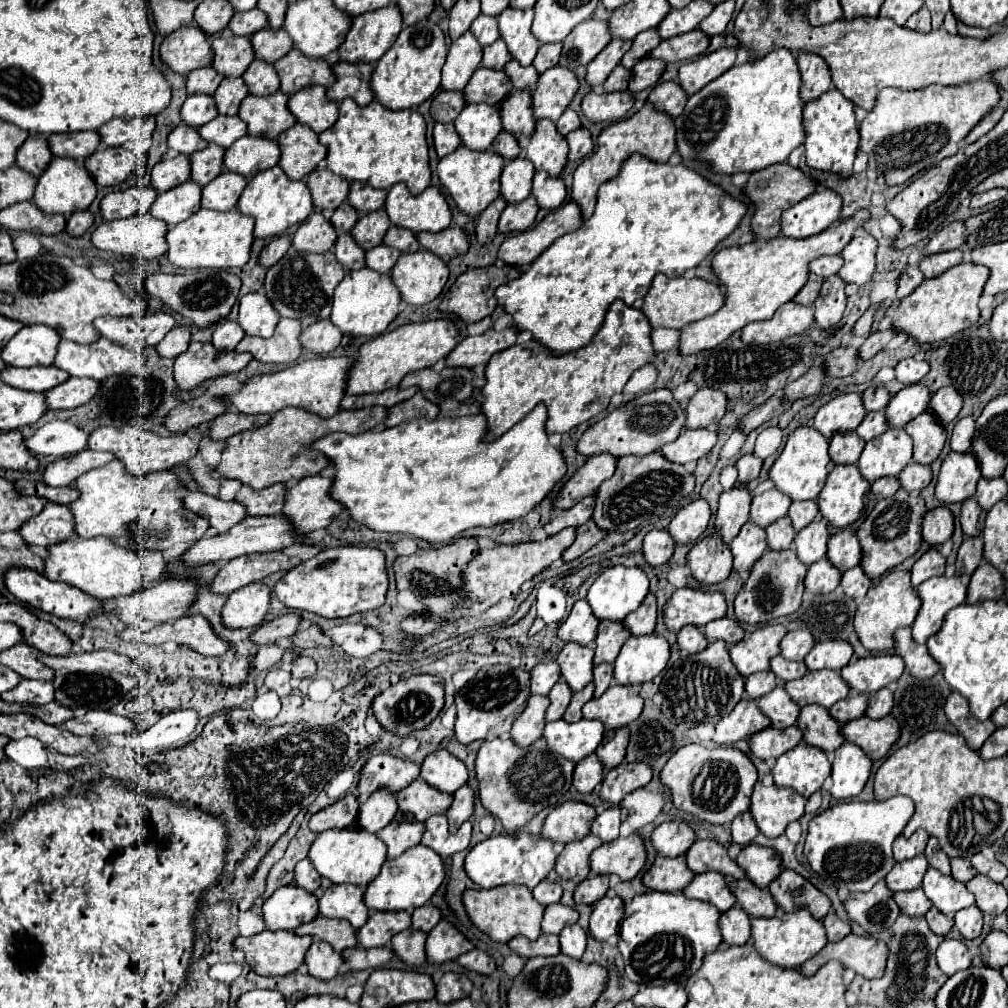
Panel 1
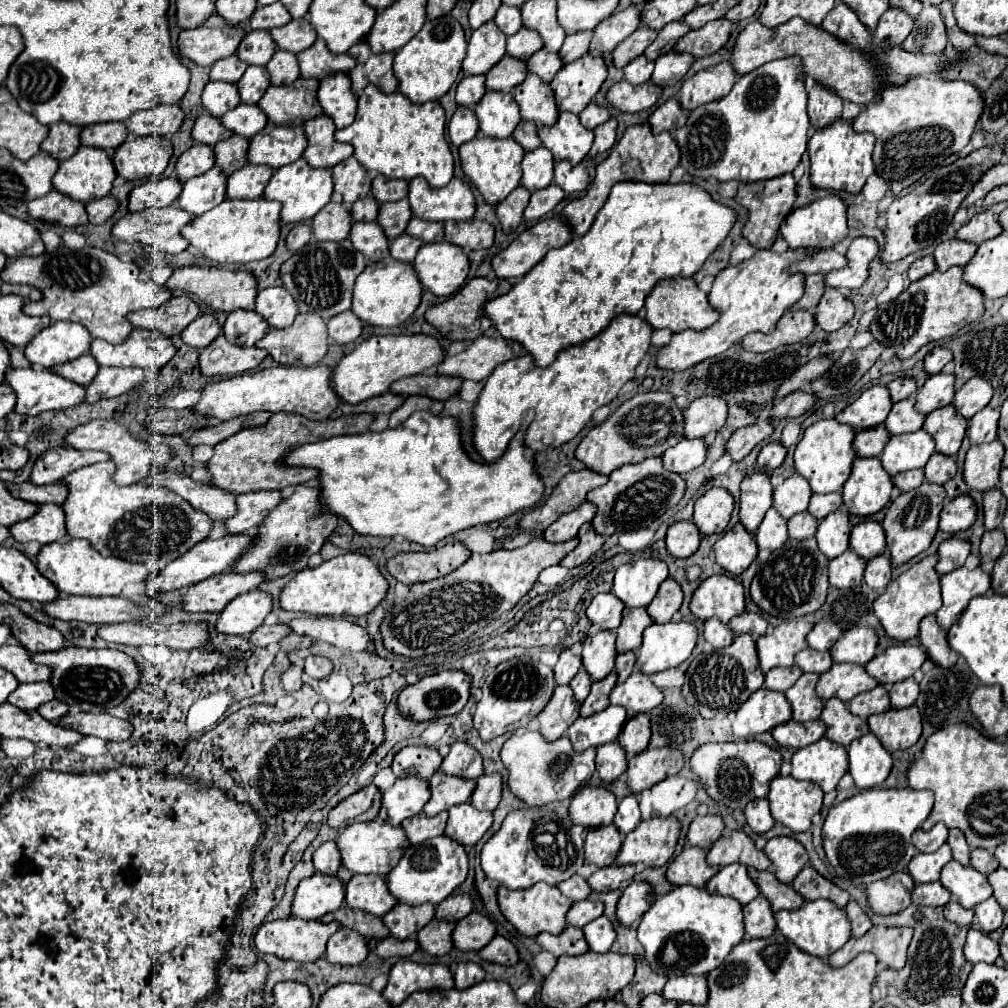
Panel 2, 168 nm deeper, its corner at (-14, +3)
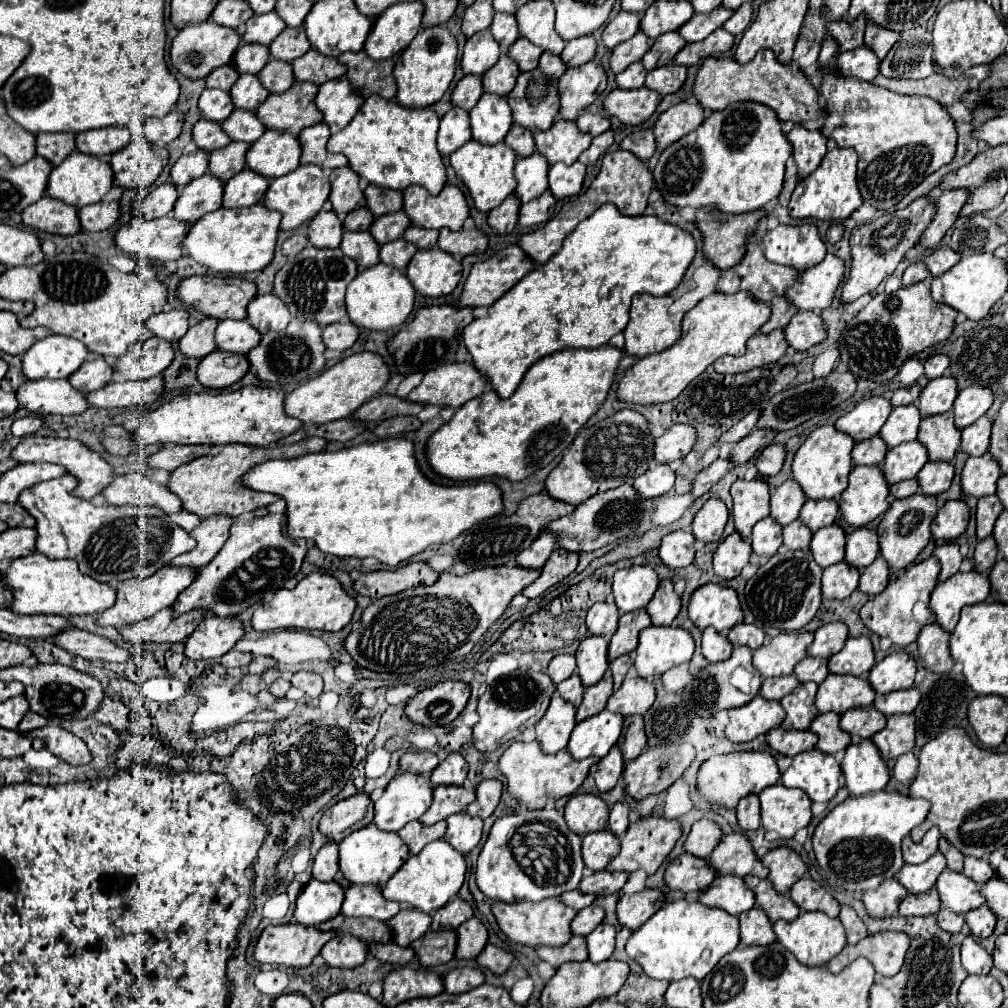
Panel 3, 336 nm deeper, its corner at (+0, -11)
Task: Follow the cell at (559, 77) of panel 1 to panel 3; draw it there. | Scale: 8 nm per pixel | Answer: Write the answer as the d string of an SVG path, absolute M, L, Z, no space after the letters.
M588 62L578 68L568 68L558 80L560 94L560 118L576 120L578 112L590 106L606 88L604 68L596 62Z

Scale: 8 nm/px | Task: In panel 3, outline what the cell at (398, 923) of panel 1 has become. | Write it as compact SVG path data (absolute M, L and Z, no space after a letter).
M404 908L394 918L386 920L386 926L392 932L392 940L398 946L406 948L410 942L418 940L428 932L430 920L432 918L426 916L424 912L414 912L414 908Z

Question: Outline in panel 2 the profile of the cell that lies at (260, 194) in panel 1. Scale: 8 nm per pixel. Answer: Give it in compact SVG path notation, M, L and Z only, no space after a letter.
M304 158L282 166L280 170L274 172L272 180L268 182L264 190L264 198L268 200L278 200L282 204L282 222L306 222L312 220L320 208L324 208L330 202L332 194L332 174L328 168L312 168Z

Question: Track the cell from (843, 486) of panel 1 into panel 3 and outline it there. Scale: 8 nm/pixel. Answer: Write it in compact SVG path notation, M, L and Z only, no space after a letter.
M856 466L848 476L848 488L838 500L842 518L854 528L870 524L888 510L888 494L888 484L882 480L878 466Z

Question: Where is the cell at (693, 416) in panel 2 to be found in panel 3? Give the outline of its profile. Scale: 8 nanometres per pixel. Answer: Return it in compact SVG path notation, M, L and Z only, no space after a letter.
M674 424L670 426L660 438L654 442L654 458L662 464L670 464L678 458L684 458L694 442L696 442L696 428L692 424Z

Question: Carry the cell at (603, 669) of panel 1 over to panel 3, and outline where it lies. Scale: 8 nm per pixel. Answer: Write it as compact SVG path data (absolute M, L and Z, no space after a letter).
M620 656L620 658L616 658L616 660L610 662L610 672L612 672L612 676L614 676L614 690L620 688L620 684L622 684L622 680L624 680L626 672L630 670L630 666L632 666L630 656Z

